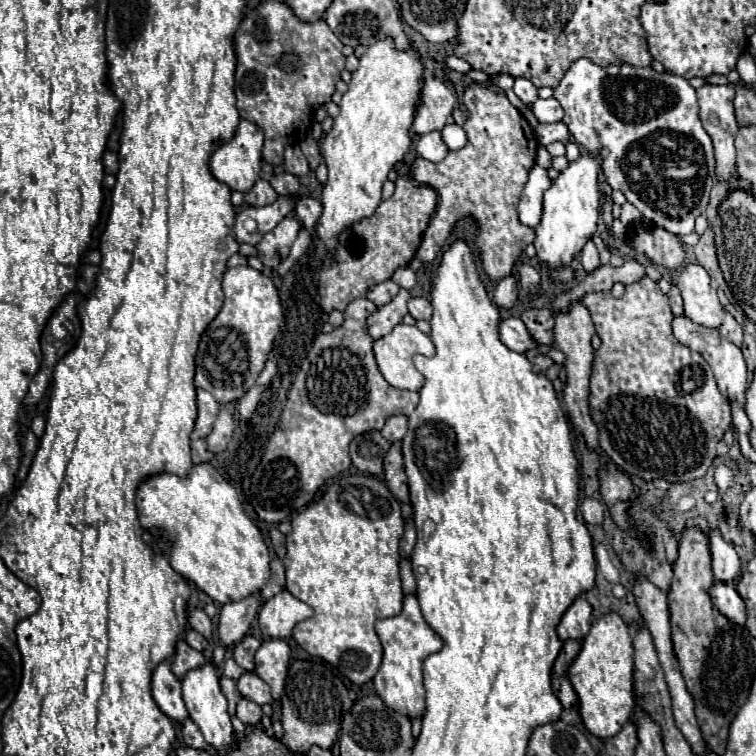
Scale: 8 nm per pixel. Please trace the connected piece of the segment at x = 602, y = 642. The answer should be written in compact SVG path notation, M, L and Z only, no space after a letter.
M604 614L588 632L582 650L568 670L568 678L580 700L580 716L584 726L598 738L612 738L630 720L636 700L632 686L634 648L626 622L616 614Z

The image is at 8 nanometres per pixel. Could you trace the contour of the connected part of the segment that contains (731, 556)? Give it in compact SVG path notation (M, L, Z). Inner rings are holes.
M718 530L708 532L710 538L710 550L712 550L712 570L714 578L718 582L734 584L738 572L740 572L740 560L736 550L722 538Z

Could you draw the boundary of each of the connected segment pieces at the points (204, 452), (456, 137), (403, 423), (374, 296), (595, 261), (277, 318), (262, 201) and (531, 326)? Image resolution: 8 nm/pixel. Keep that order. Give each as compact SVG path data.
M194 440L194 442L190 444L190 448L192 448L192 462L194 462L194 464L208 462L208 460L214 458L214 454L210 454L210 450L208 450L208 446L206 446L204 440Z
M446 124L440 134L442 134L442 140L446 142L446 146L450 150L458 150L466 144L466 134L458 124Z
M392 416L386 426L382 428L382 436L392 444L392 442L400 442L404 438L408 430L408 420L406 416Z
M386 280L386 282L382 282L382 284L370 286L370 288L366 290L366 298L372 300L376 306L384 306L384 304L388 304L388 302L398 294L398 290L400 290L400 286L398 286L396 282Z
M592 240L586 242L586 246L584 246L582 254L580 254L580 262L582 262L582 266L584 266L584 270L588 274L592 274L598 266L602 266L600 264L600 258L598 258L598 250L596 250L596 246L594 246Z
M250 266L226 270L222 290L224 306L200 338L194 384L208 390L220 404L226 404L240 400L254 386L264 368L268 352L274 346L274 338L280 332L284 312L274 280Z
M258 180L254 186L252 186L252 190L248 190L246 194L244 194L244 200L246 200L246 204L250 204L250 206L268 206L270 202L274 202L278 198L278 194L276 194L276 190L270 186L270 182L266 182L266 180Z
M530 308L522 316L522 322L532 332L538 344L554 342L554 314L548 308Z

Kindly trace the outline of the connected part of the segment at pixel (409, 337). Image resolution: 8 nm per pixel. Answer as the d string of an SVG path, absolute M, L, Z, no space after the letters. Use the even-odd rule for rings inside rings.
M398 324L388 336L374 342L374 356L386 382L400 390L420 390L420 372L412 364L414 354L434 354L428 334L416 326Z

